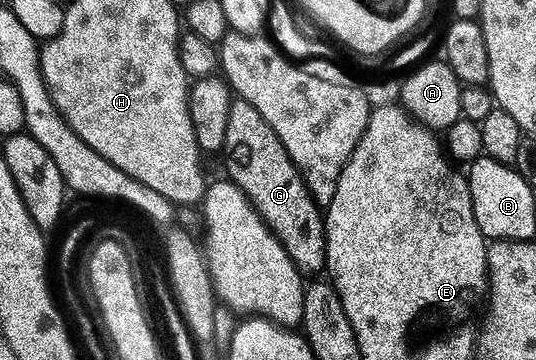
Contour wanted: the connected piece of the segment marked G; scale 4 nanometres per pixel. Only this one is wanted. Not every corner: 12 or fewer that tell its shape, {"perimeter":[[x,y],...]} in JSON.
{"perimeter":[[234,100],[228,180],[305,275],[326,268],[325,218],[279,135]]}

